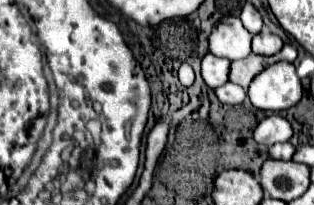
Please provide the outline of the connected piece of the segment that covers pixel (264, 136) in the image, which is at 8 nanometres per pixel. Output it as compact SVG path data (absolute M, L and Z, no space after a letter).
M268 116L254 128L252 138L264 146L272 146L276 142L288 142L292 138L292 126L282 116Z

